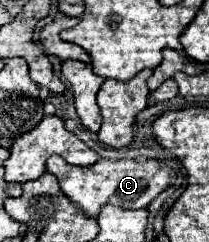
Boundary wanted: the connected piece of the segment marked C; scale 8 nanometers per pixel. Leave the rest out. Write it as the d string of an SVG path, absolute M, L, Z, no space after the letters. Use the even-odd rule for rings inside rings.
M51 157L47 161L47 171L51 171L59 179L61 191L91 217L97 217L105 203L113 203L123 209L143 209L161 191L171 187L177 179L177 173L169 165L153 159L147 159L147 161L99 159L91 167L75 167L75 165L69 165L65 159Z

